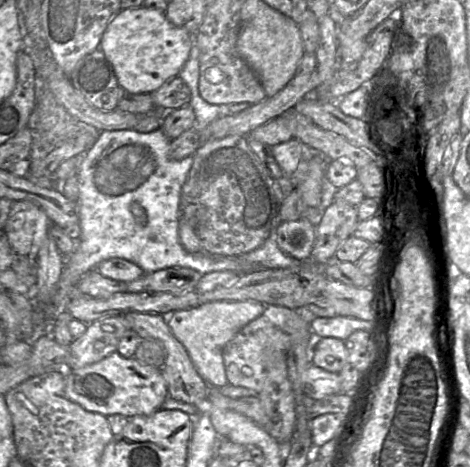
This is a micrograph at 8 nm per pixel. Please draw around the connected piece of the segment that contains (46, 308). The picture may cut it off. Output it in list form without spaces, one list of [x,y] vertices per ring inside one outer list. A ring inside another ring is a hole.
[[[158,128],[154,131],[151,131],[151,132],[147,132],[147,133],[141,133],[135,129],[123,129],[123,130],[103,130],[103,131],[100,131],[95,143],[92,145],[92,147],[90,147],[86,154],[83,155],[83,161],[81,162],[81,165],[78,169],[78,181],[79,181],[79,200],[77,202],[77,213],[78,213],[78,216],[79,216],[79,225],[81,227],[81,237],[79,239],[79,245],[78,245],[78,249],[72,253],[71,255],[71,259],[70,261],[68,262],[68,265],[67,267],[62,271],[62,274],[59,278],[59,281],[56,285],[56,289],[55,289],[55,293],[52,297],[52,299],[48,302],[39,302],[38,304],[34,305],[34,308],[33,308],[33,312],[32,312],[32,322],[33,322],[33,331],[42,331],[42,332],[48,332],[50,329],[51,329],[51,335],[52,335],[52,329],[53,329],[53,324],[54,322],[57,320],[58,318],[58,315],[61,313],[61,312],[65,312],[67,311],[67,305],[69,303],[69,301],[73,298],[74,296],[74,292],[75,292],[75,289],[76,289],[76,286],[77,286],[77,283],[78,281],[81,279],[81,277],[83,277],[88,271],[92,270],[92,269],[96,269],[97,265],[104,261],[104,260],[109,260],[109,259],[112,259],[112,258],[122,258],[122,259],[125,259],[127,261],[130,261],[132,263],[134,263],[135,265],[137,265],[138,267],[140,267],[144,272],[145,274],[151,274],[151,273],[154,273],[154,272],[157,272],[159,270],[163,270],[163,269],[167,269],[167,268],[172,268],[172,267],[184,267],[184,268],[189,268],[189,269],[192,269],[192,270],[195,270],[197,272],[199,272],[201,275],[205,275],[205,274],[208,274],[210,272],[215,272],[215,271],[232,271],[232,272],[236,272],[238,274],[242,274],[242,273],[246,273],[248,270],[252,269],[252,268],[256,268],[256,267],[259,267],[259,268],[287,268],[287,267],[297,267],[300,263],[302,263],[301,261],[297,260],[297,259],[294,259],[292,257],[290,257],[289,255],[285,254],[284,252],[282,252],[280,250],[280,248],[278,247],[278,244],[277,244],[277,240],[276,240],[276,227],[277,225],[281,222],[279,220],[279,215],[277,216],[277,218],[275,219],[274,221],[274,226],[273,228],[271,229],[271,232],[270,232],[270,235],[269,237],[265,240],[265,242],[258,248],[246,253],[246,254],[243,254],[243,255],[240,255],[239,257],[213,257],[213,256],[210,256],[208,254],[206,254],[205,252],[201,251],[199,253],[188,253],[187,251],[185,251],[185,249],[182,247],[182,245],[180,244],[180,241],[179,241],[179,234],[178,234],[178,228],[179,228],[179,220],[180,220],[180,198],[181,198],[181,190],[182,190],[182,187],[184,185],[184,182],[186,180],[186,177],[188,175],[188,172],[191,168],[191,165],[192,165],[192,162],[193,162],[193,155],[191,156],[187,156],[181,160],[174,160],[174,159],[171,159],[170,156],[169,156],[169,148],[170,148],[170,140],[165,136],[165,134],[163,133],[163,131]]]

